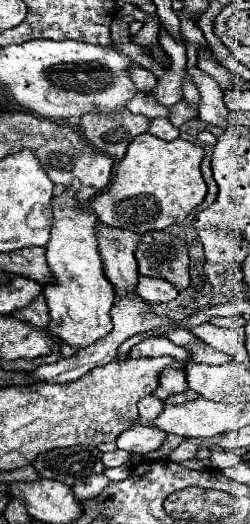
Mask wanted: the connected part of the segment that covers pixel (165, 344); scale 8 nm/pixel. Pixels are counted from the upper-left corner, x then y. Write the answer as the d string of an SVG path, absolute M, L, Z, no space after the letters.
M148 337L144 339L142 343L134 345L130 350L130 358L138 359L143 357L160 357L160 355L166 355L166 357L172 357L176 361L180 361L182 365L188 363L188 351L184 347L178 347L174 345L170 339L166 337Z

